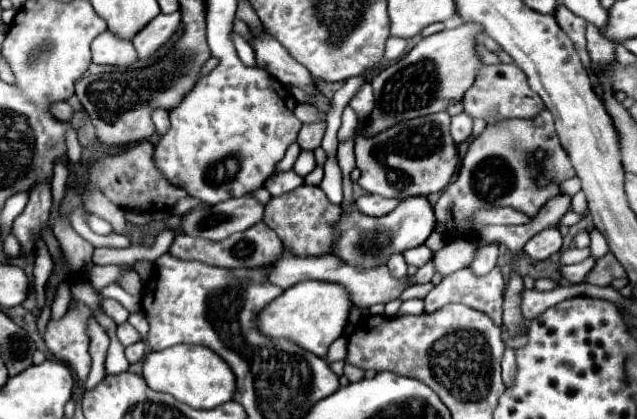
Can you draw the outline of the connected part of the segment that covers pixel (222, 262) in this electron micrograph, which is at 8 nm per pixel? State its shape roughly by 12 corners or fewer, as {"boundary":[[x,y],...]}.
{"boundary":[[264,222],[220,242],[174,238],[170,254],[210,266],[252,268],[284,250]]}

